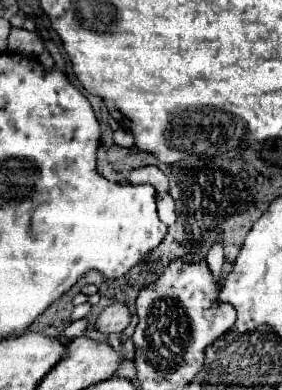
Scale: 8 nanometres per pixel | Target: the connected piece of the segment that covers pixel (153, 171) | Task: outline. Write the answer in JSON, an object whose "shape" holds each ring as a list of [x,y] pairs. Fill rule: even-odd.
{"shape":[[[139,167],[121,179],[123,183],[149,183],[157,189],[157,193],[165,193],[169,189],[169,181],[157,167]]]}

